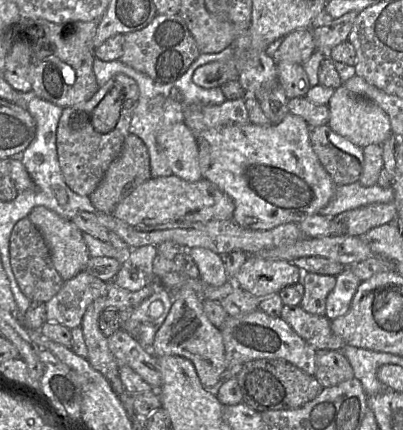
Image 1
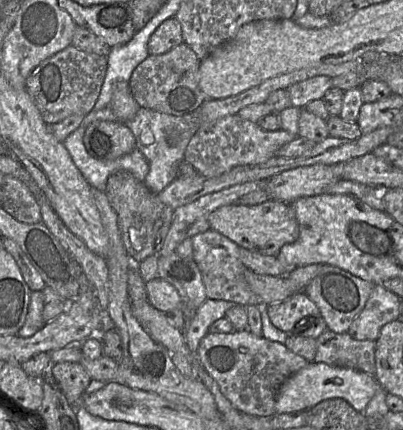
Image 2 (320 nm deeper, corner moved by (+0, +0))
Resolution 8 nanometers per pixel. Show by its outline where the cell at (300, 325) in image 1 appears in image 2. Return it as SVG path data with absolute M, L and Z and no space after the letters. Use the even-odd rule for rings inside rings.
M326 329L317 339L317 353L314 359L316 363L325 363L331 366L352 368L375 376L375 341L358 341L347 332L335 333Z

